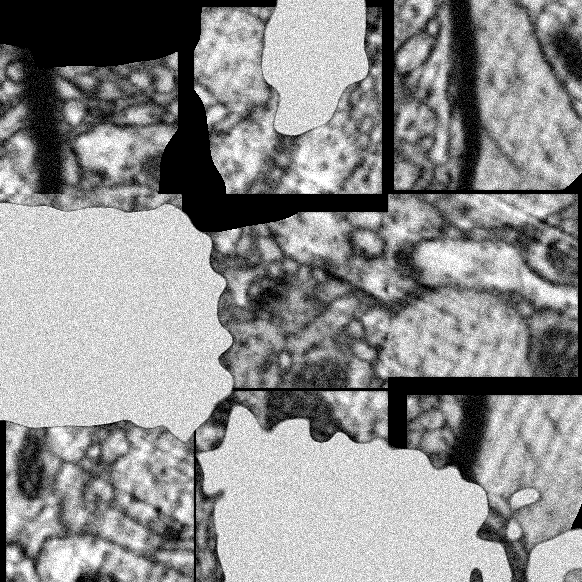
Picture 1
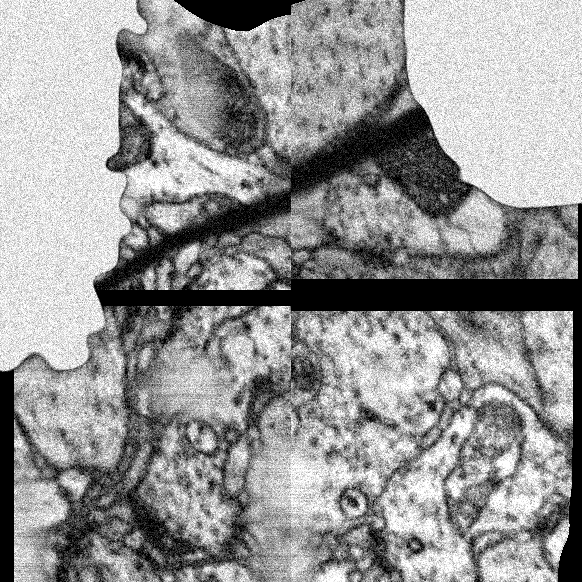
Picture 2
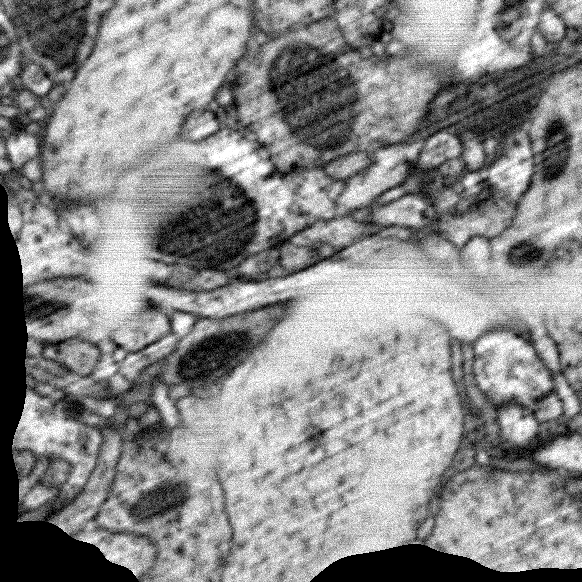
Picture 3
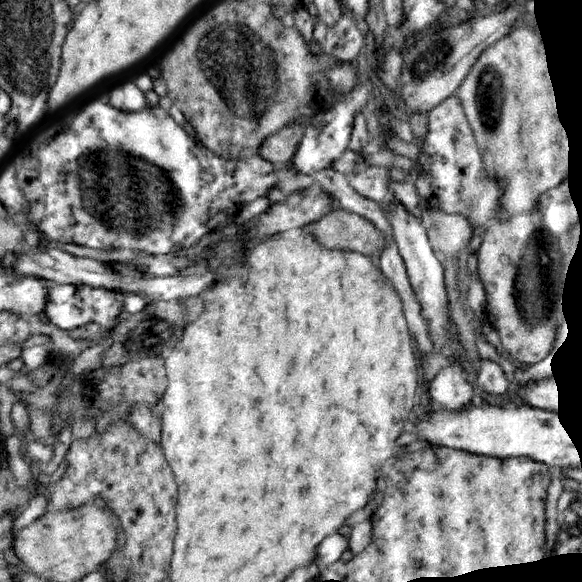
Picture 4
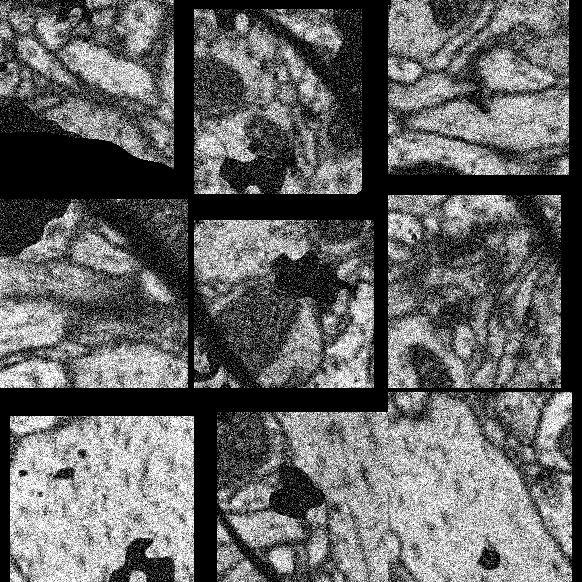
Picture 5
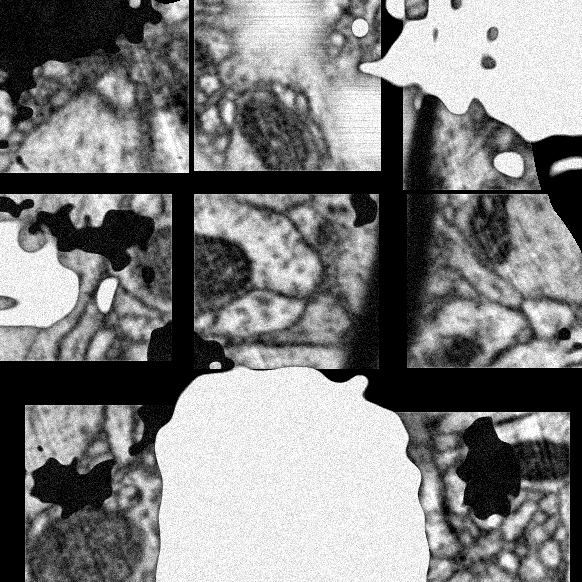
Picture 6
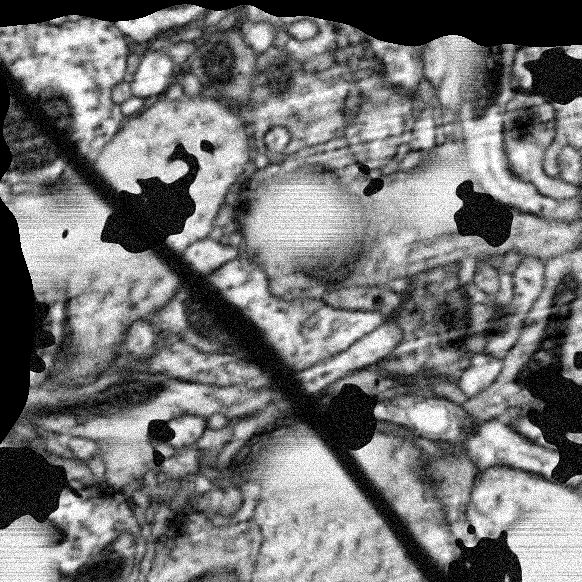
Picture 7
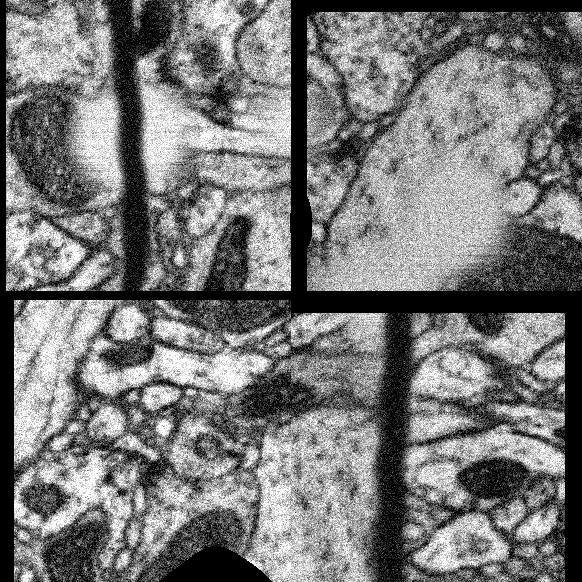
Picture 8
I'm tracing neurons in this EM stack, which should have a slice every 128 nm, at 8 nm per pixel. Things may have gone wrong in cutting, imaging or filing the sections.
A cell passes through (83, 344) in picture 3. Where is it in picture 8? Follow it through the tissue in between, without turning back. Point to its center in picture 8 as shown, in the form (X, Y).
(109, 422)

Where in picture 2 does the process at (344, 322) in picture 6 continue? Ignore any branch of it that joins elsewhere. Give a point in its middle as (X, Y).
(289, 264)

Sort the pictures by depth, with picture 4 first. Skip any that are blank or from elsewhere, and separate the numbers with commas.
4, 3, 7, 8, 5, 6, 1, 2

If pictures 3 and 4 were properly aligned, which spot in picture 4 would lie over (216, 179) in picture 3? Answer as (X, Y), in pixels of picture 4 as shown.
(159, 164)

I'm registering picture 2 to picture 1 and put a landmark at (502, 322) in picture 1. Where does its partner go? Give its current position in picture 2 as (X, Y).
(280, 149)

